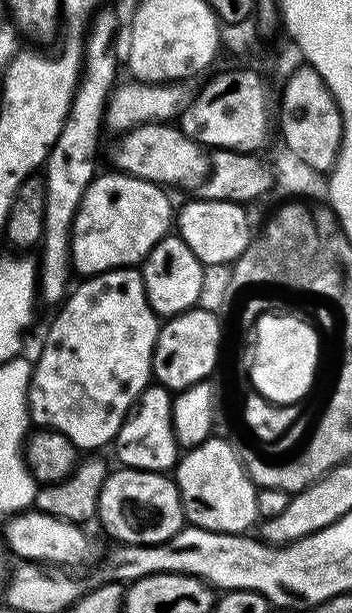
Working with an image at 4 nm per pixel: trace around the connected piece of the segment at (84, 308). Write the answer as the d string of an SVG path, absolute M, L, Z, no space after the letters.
M119 267L115 271L105 271L102 275L88 276L81 284L72 288L71 294L60 304L57 316L53 319L53 324L49 327L49 332L45 335L45 348L41 351L41 356L35 359L33 369L33 382L31 384L34 392L45 395L45 403L49 406L49 412L46 413L45 419L50 428L66 433L73 433L77 426L90 427L93 431L101 431L105 427L105 422L109 418L114 421L124 419L129 406L139 397L139 393L143 393L143 389L150 386L151 376L153 374L153 350L157 344L157 333L159 330L159 318L153 310L154 304L147 297L145 292L145 280L140 270L133 267Z

